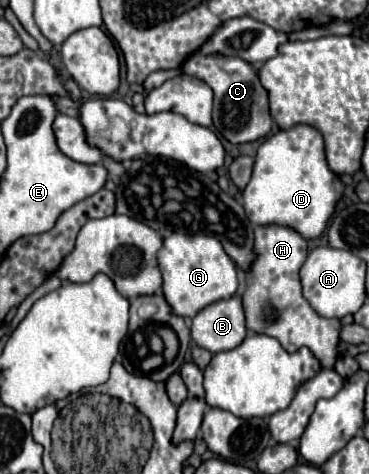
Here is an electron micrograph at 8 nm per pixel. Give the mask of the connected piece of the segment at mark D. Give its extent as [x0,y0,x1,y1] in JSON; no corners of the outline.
[243,125,343,239]

